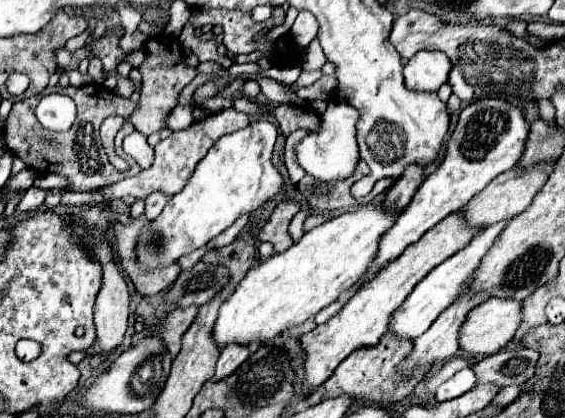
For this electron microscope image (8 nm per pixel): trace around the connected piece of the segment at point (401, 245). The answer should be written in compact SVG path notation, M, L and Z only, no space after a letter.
M485 98L477 100L461 110L455 132L449 138L447 154L441 166L431 174L417 190L413 200L401 210L395 224L381 236L377 256L373 264L369 264L365 280L373 278L385 264L401 256L401 252L415 244L427 230L431 230L437 222L441 222L451 212L463 208L477 192L481 192L495 176L513 168L523 154L525 140L529 134L529 124L523 112L501 98Z

